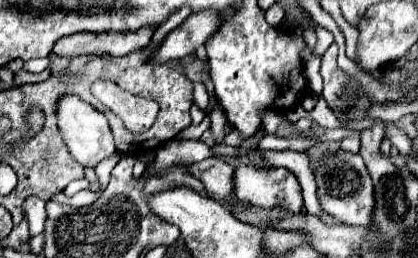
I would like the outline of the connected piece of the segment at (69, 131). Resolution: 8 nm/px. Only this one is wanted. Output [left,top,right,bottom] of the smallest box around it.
[58,95,114,167]

